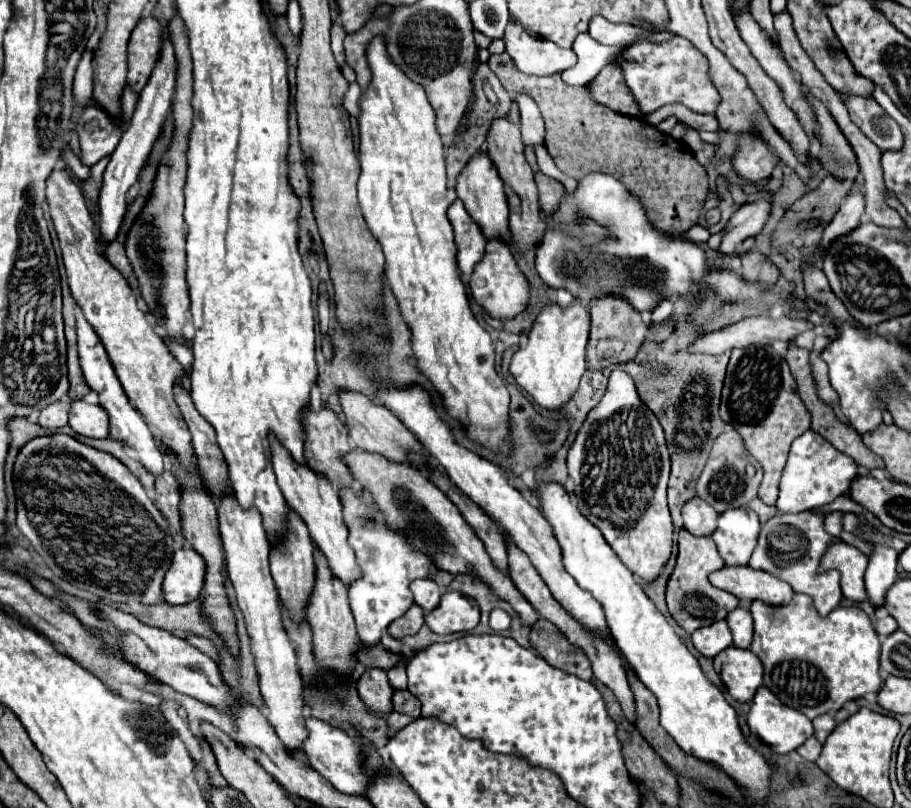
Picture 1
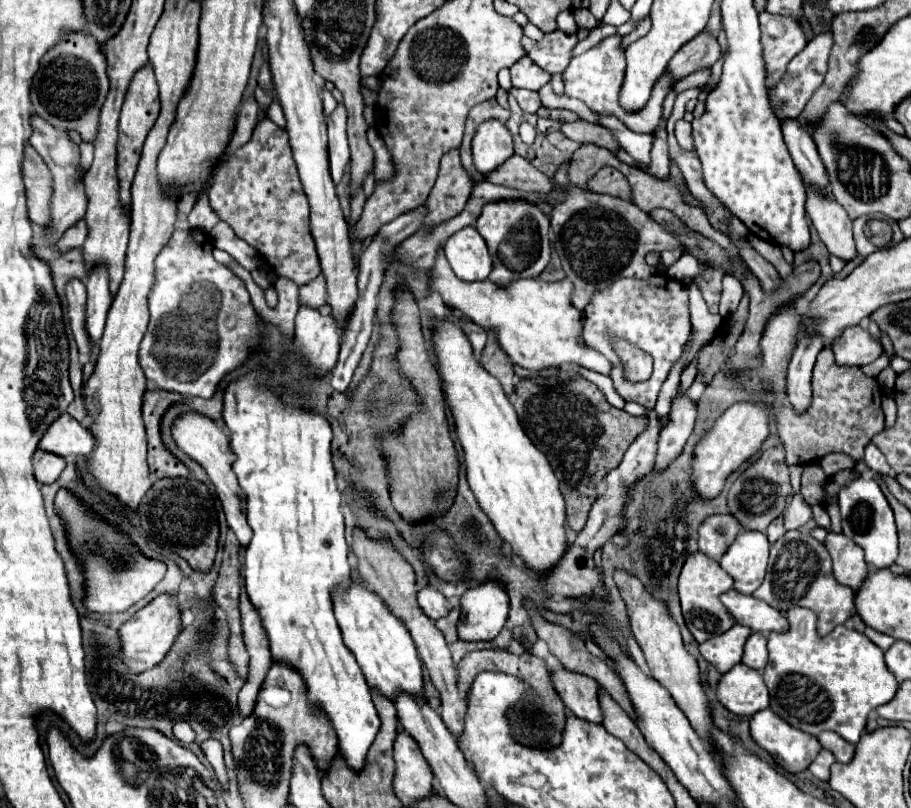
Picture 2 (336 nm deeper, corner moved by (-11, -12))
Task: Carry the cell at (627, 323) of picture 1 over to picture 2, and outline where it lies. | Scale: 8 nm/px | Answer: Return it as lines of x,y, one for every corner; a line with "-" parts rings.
516,154
512,158
508,158
500,168
496,168
496,172
490,172
484,178
492,184
516,188
526,194
532,192
532,186
546,186
548,188
546,192
552,190
552,180
546,174
542,174
540,170
536,170
526,158
520,158

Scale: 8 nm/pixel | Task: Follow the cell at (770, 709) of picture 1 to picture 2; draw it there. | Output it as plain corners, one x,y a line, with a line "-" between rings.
760,710
752,716
750,734
754,742
766,750
778,766
792,774
806,770
822,750
818,738
808,736
790,724
784,724
784,720
780,720
770,710

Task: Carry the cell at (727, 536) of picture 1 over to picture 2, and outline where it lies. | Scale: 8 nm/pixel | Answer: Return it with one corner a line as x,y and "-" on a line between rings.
742,530
728,552
722,556
720,566
732,576
734,590
752,594
764,580
768,564
770,542
766,534
756,530

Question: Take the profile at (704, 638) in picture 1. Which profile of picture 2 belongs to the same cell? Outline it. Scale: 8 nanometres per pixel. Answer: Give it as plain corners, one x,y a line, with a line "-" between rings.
734,624
728,632
714,636
712,640
706,640
700,644
700,654
716,666
718,672
728,672
732,666
736,666
742,660
744,654
744,642
752,634
750,628

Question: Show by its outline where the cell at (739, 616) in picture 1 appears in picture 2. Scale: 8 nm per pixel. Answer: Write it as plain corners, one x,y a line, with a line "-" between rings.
752,632
744,646
744,664
748,664
754,670
764,670
768,662
768,650
766,650
766,636
760,632

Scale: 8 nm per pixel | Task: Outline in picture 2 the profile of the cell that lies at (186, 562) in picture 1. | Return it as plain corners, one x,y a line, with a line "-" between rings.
162,594
156,600
152,600
148,606
138,610
126,624
120,626
118,636
120,636
120,660
128,664
130,672
146,672
148,668
154,668
164,660
168,650
172,648
178,632
180,632
180,610
174,604
174,596

